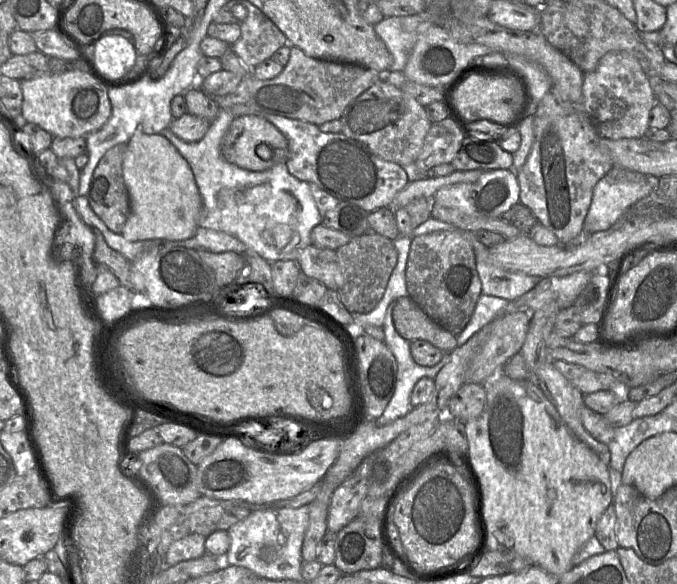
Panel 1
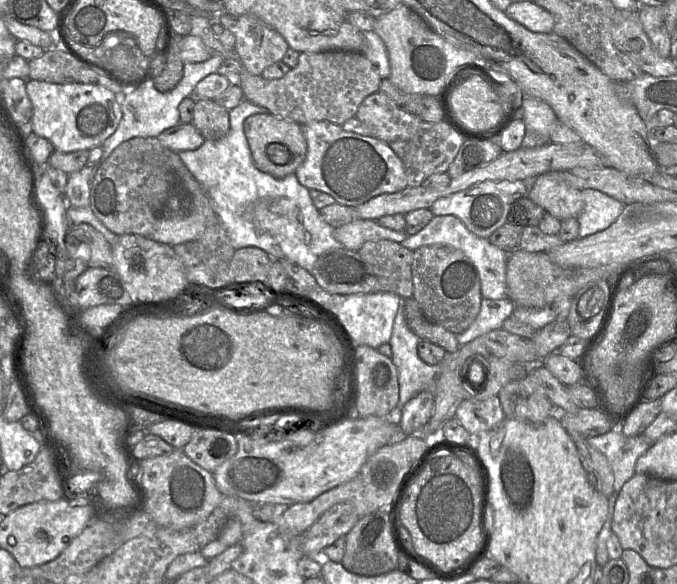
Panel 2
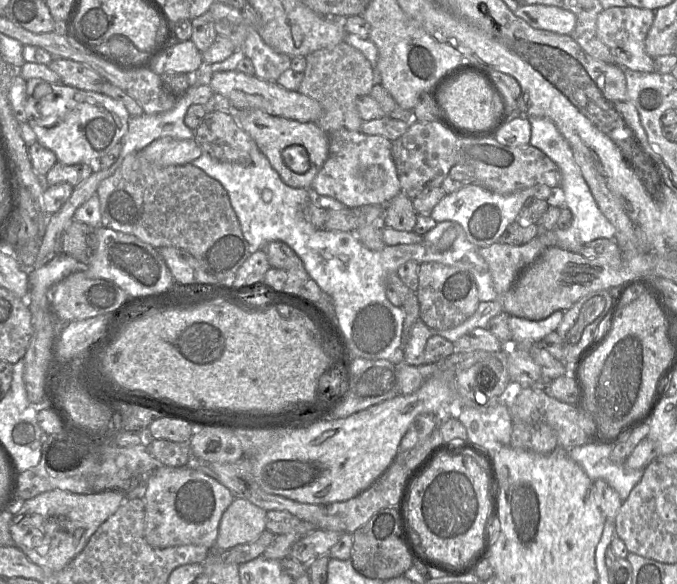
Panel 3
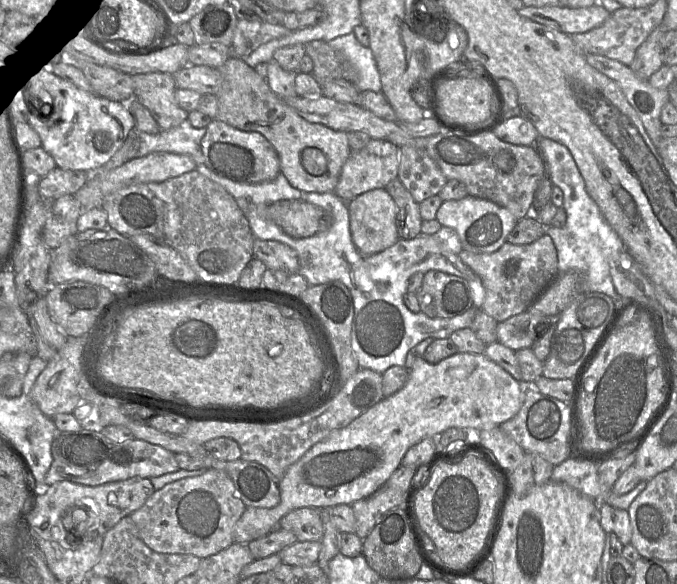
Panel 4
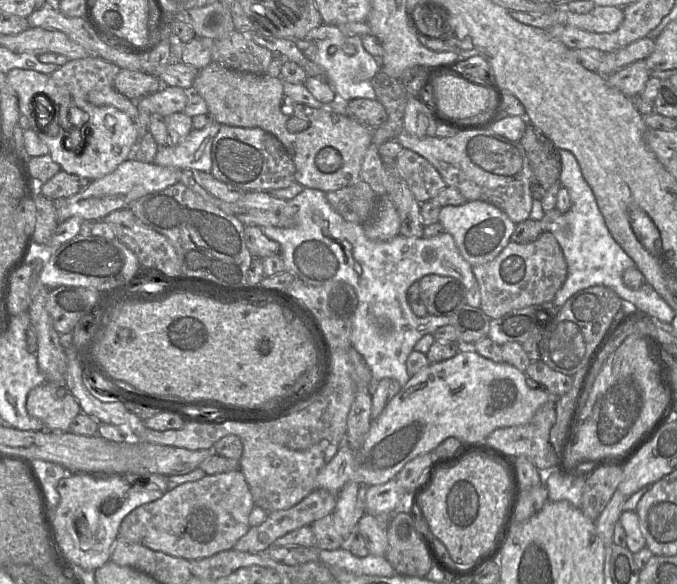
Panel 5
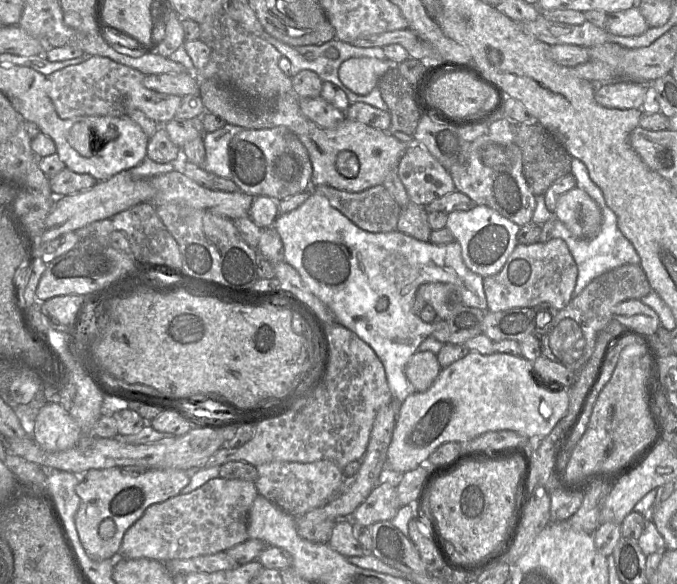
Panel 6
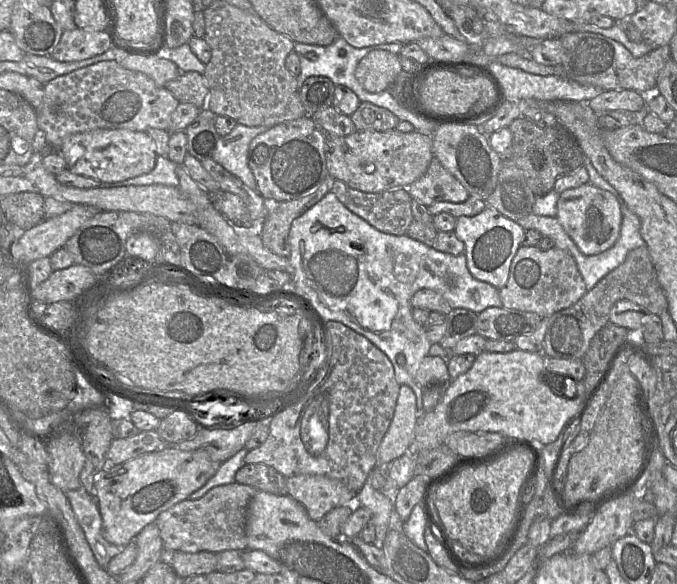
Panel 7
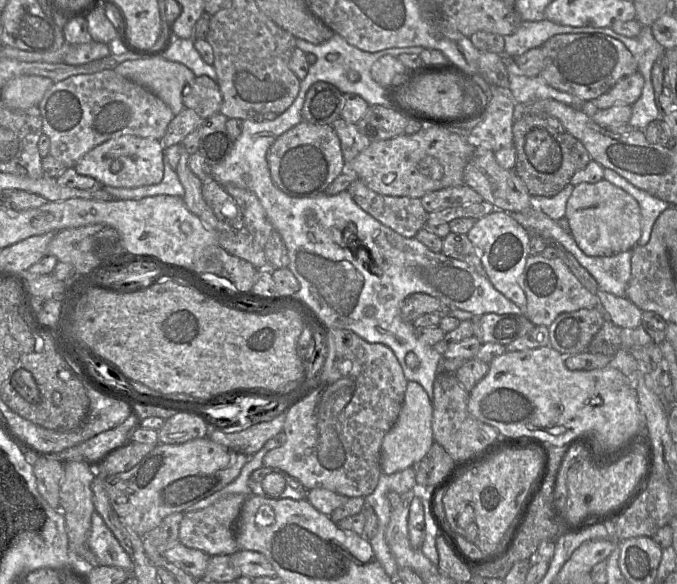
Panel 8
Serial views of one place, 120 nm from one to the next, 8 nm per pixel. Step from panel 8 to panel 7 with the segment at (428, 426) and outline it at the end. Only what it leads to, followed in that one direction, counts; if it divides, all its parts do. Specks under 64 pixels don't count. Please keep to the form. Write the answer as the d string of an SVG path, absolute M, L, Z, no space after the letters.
M401 385L394 416L377 451L376 466L389 465L408 451L416 422L416 395L409 386Z

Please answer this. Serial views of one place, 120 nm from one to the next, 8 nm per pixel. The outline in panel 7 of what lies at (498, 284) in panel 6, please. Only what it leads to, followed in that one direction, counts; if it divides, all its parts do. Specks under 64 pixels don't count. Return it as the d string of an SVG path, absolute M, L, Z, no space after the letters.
M521 246L511 262L508 281L499 289L499 295L504 308L534 312L545 318L569 308L587 291L576 262L567 251L557 247L544 251L538 246Z

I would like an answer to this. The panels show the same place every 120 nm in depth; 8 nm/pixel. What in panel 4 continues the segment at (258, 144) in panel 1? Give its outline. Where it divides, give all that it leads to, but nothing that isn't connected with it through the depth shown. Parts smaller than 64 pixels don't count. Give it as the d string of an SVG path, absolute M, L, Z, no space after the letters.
M231 56L218 69L222 73L224 81L220 92L216 95L219 103L217 119L242 131L261 133L275 148L279 156L281 172L294 188L306 193L334 192L342 167L351 154L347 132L337 131L323 124L305 120L275 94L267 80L261 77L254 68L248 66L242 58Z

